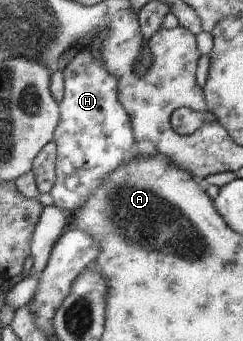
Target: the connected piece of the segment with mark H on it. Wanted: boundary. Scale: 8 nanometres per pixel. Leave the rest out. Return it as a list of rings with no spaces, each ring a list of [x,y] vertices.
[[[83,46],[62,70],[64,78],[64,97],[59,103],[60,119],[54,132],[56,144],[56,181],[51,189],[54,204],[62,211],[75,214],[86,198],[97,188],[102,178],[121,163],[136,157],[135,137],[127,111],[118,99],[118,82],[106,68],[102,54],[94,54],[91,46]]]

